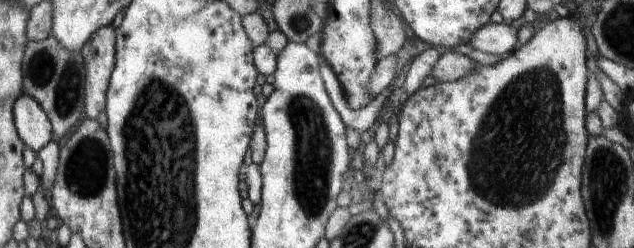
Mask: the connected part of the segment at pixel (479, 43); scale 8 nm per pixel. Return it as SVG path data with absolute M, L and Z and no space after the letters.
M488 22L474 31L467 43L473 50L480 50L488 55L504 55L516 45L517 33L518 24Z

